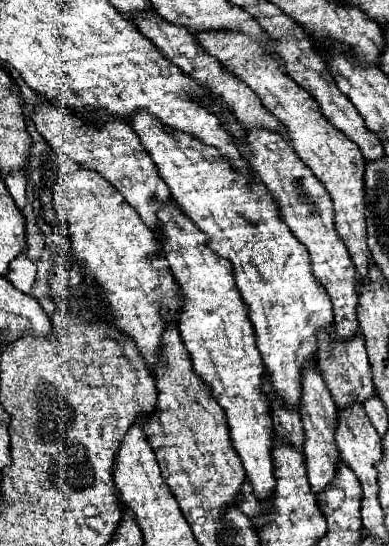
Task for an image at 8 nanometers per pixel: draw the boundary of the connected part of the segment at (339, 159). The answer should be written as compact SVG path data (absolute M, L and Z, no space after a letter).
M209 32L197 34L201 46L221 60L221 64L243 80L261 100L261 104L289 130L291 146L303 164L323 182L333 204L335 204L335 226L345 242L357 274L367 282L371 252L367 246L367 228L365 228L365 160L355 142L351 142L343 132L339 132L319 110L313 96L303 90L287 72L281 68L277 58L267 58L251 38L245 38L237 32Z

